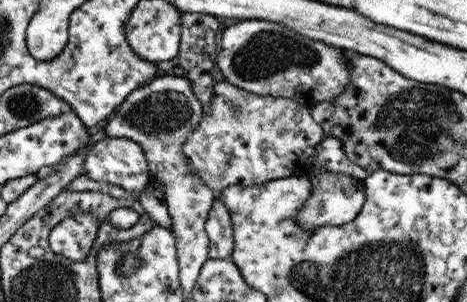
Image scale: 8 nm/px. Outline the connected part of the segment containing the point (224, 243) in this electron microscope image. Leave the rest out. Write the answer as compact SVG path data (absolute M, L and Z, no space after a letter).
M220 192L213 198L212 211L204 221L209 237L209 258L229 260L233 251L232 223L228 207L220 200Z

